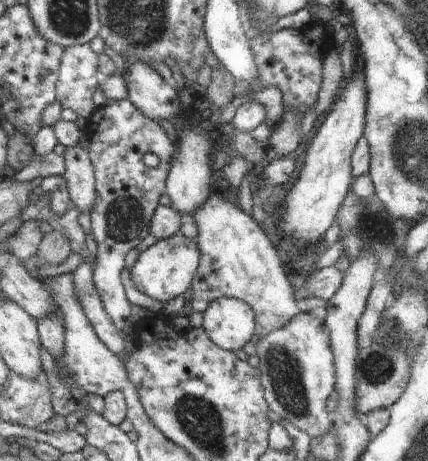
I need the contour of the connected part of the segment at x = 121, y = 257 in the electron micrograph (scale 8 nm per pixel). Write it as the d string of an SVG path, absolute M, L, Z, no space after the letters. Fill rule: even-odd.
M127 98L116 101L111 106L98 107L88 118L85 124L85 143L89 157L95 172L96 200L90 209L91 233L97 244L95 256L95 268L93 281L102 301L106 314L111 318L112 324L126 337L134 336L132 321L132 306L124 293L120 274L126 265L125 256L137 246L150 233L150 221L153 212L159 205L158 199L166 193L166 181L175 155L175 144L168 139L166 131L141 110L138 110ZM151 152L159 158L159 164L155 168L148 168L142 158Z

